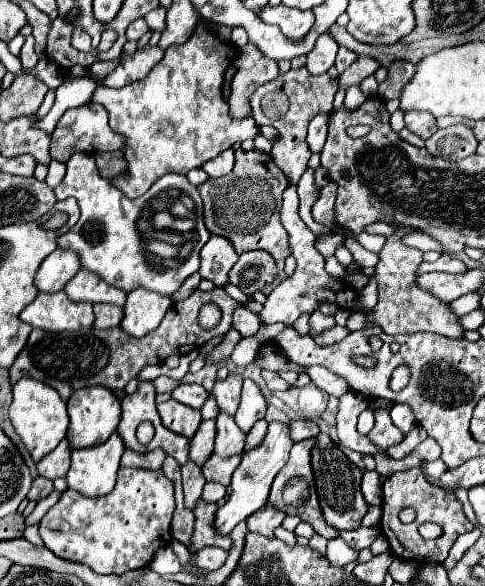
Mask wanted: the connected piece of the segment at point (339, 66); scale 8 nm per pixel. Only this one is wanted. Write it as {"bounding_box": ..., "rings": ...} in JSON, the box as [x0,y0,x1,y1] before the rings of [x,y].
{"bounding_box":[335,47,357,73],"rings":[[[339,47],[337,61],[335,61],[335,69],[337,69],[339,73],[343,73],[355,59],[357,59],[357,55],[355,55],[353,51],[349,51],[349,49],[345,49],[345,47]]]}

